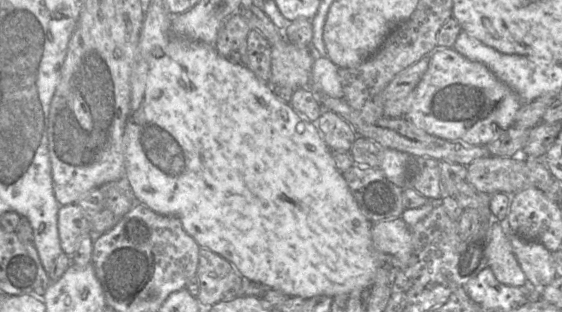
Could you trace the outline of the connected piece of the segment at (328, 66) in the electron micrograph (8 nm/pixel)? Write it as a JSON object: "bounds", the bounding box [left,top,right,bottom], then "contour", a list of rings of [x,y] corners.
{"bounds":[311,57,343,98],"contour":[[[315,57],[311,72],[312,91],[321,91],[333,98],[343,98],[339,68],[328,57]]]}

